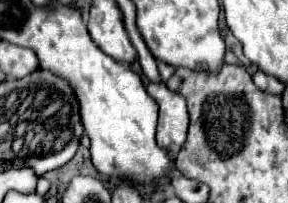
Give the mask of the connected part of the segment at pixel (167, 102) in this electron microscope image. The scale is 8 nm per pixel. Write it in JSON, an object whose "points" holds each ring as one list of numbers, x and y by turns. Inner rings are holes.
{"points":[[151,82,147,86,147,92,159,106,157,144,161,148,167,148,173,156,177,156,181,144,185,142,187,124,189,124,185,98,181,98,181,94,169,90,163,82]]}

